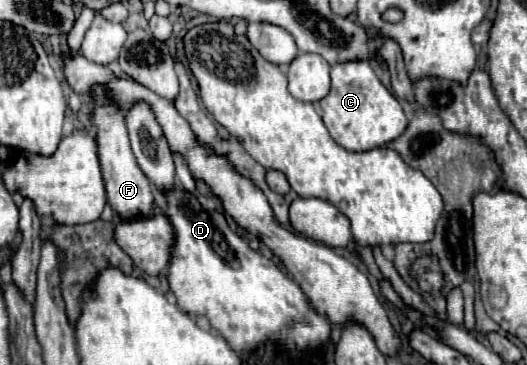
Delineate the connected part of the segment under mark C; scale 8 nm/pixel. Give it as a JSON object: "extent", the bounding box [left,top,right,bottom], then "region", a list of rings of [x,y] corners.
{"extent":[318,62,408,152],"region":[[[346,62],[344,66],[334,66],[330,70],[330,76],[332,88],[318,104],[322,108],[322,118],[330,136],[342,148],[352,152],[372,150],[398,138],[406,130],[408,120],[402,106],[384,88],[368,62]]]}

